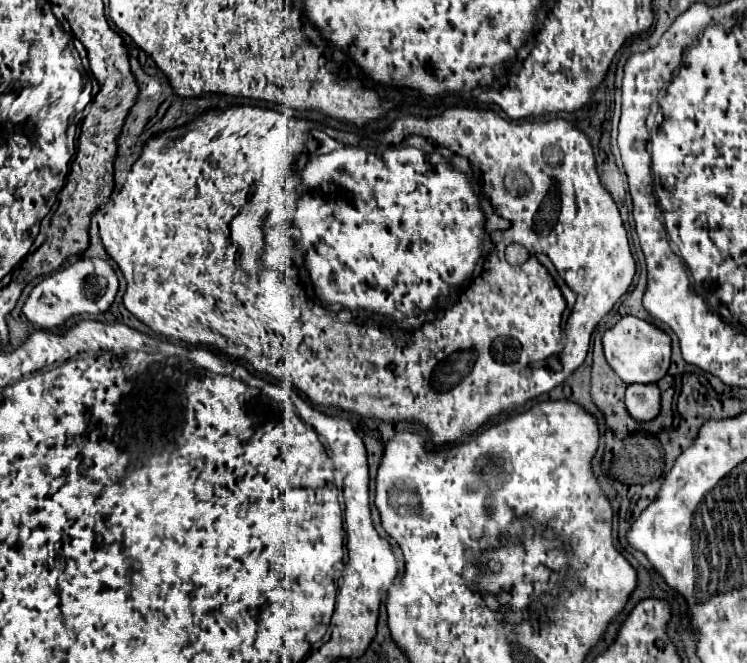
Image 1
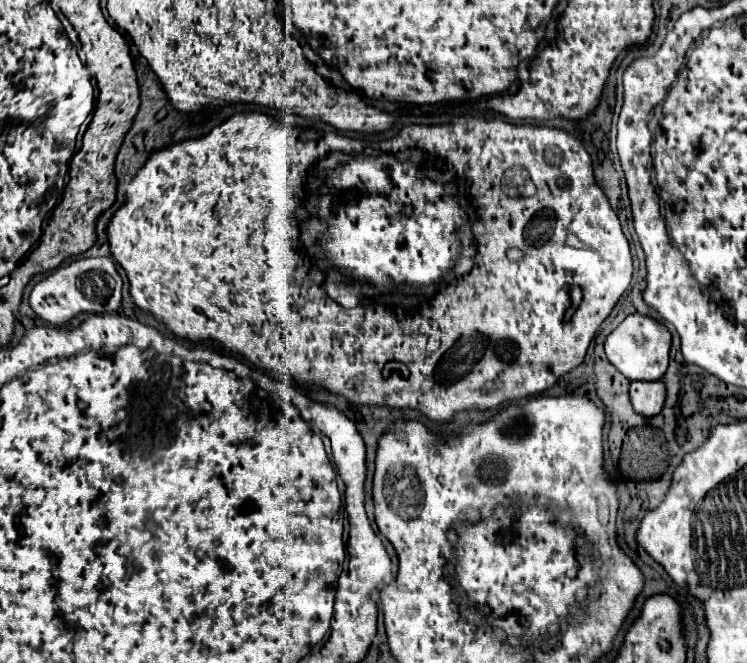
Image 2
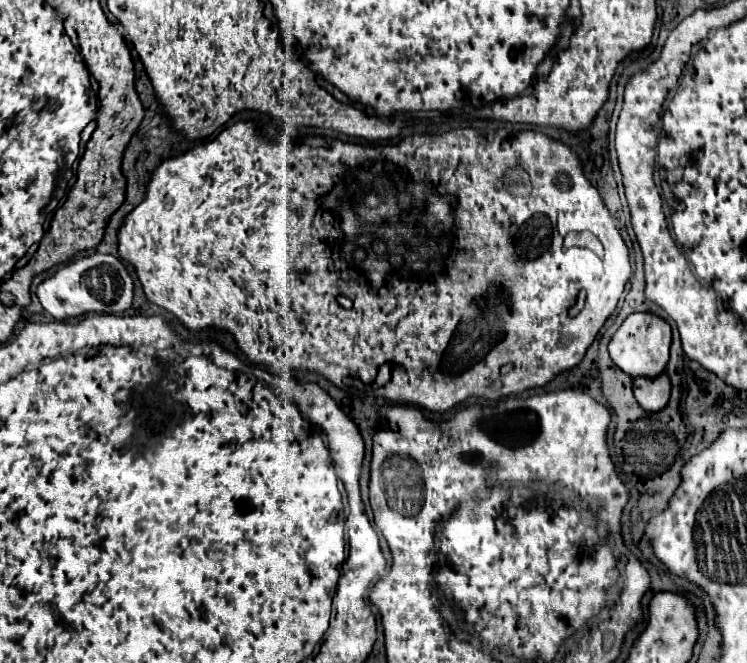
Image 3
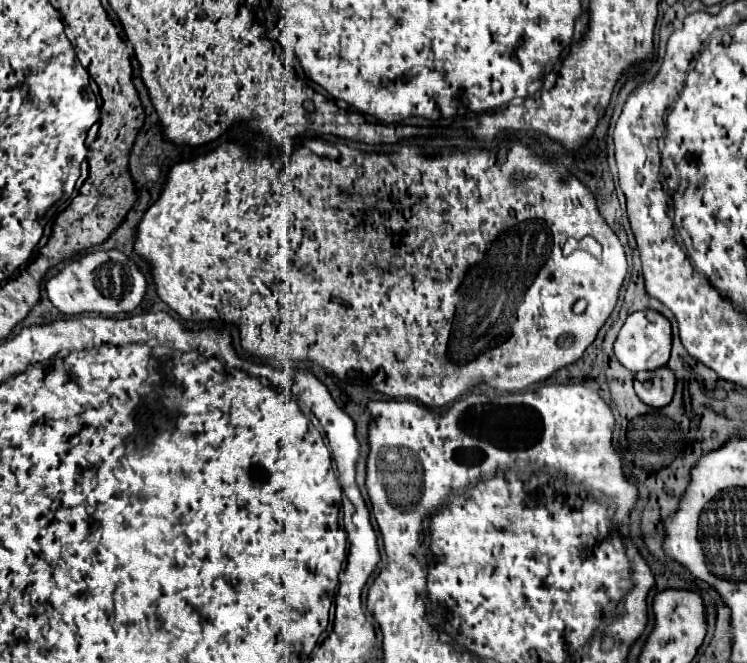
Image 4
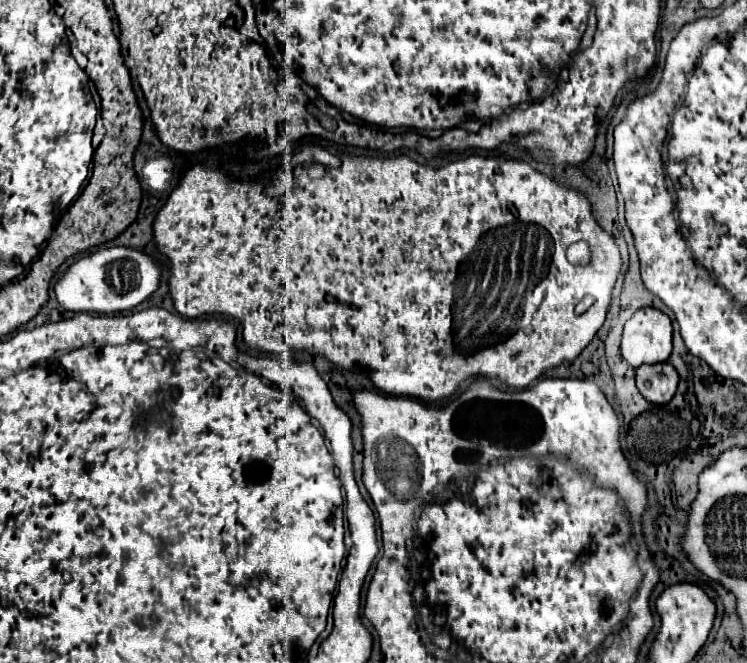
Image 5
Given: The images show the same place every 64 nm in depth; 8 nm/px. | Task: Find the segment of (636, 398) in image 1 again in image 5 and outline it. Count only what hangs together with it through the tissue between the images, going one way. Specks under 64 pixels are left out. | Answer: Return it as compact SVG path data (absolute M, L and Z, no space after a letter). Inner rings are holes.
M668 362L656 366L640 366L636 370L636 386L648 402L662 406L668 404L676 392L678 372Z

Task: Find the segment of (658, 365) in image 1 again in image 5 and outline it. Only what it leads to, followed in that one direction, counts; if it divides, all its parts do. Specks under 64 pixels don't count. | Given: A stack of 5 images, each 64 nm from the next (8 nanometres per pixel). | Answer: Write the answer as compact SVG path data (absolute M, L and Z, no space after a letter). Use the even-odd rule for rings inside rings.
M640 308L624 326L620 354L632 366L666 362L672 352L672 322L656 308Z

